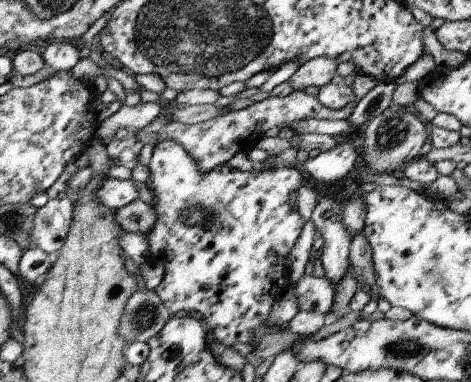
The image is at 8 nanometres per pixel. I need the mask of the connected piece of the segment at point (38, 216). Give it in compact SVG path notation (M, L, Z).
M54 198L35 212L31 240L45 254L55 256L65 244L71 228L75 204L71 198Z

